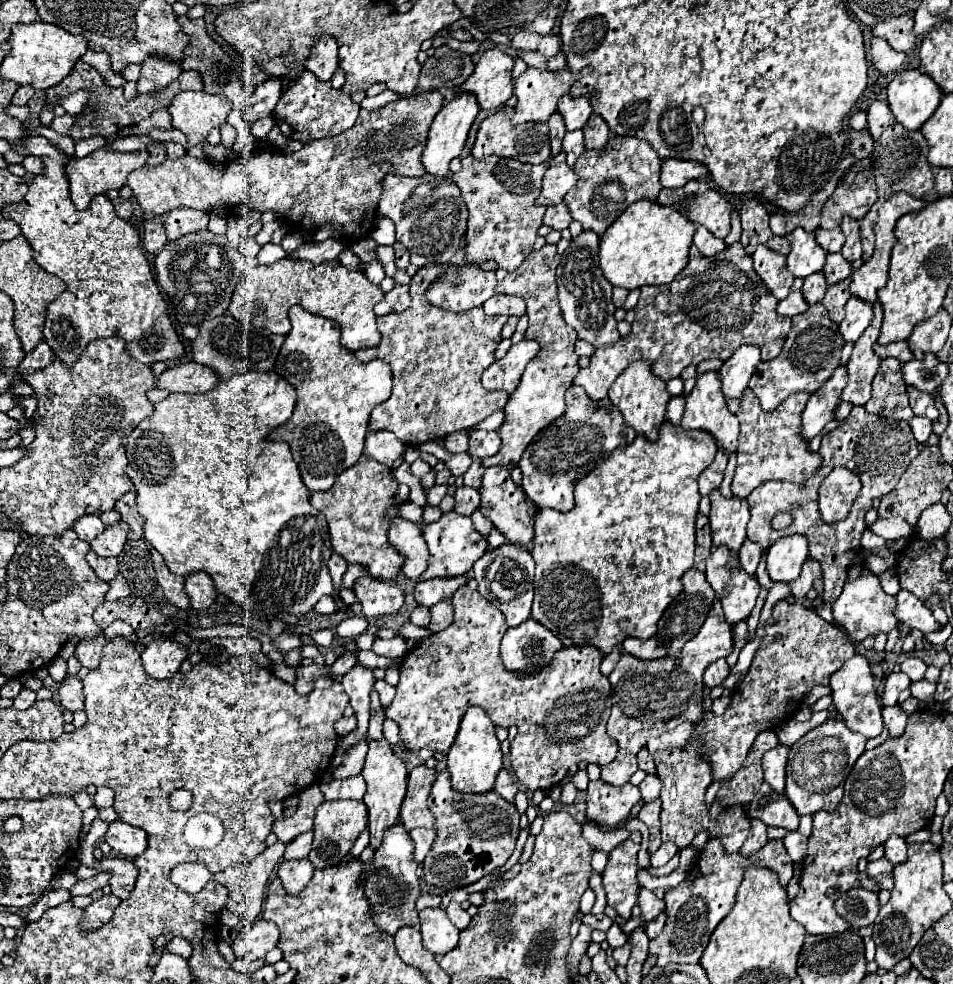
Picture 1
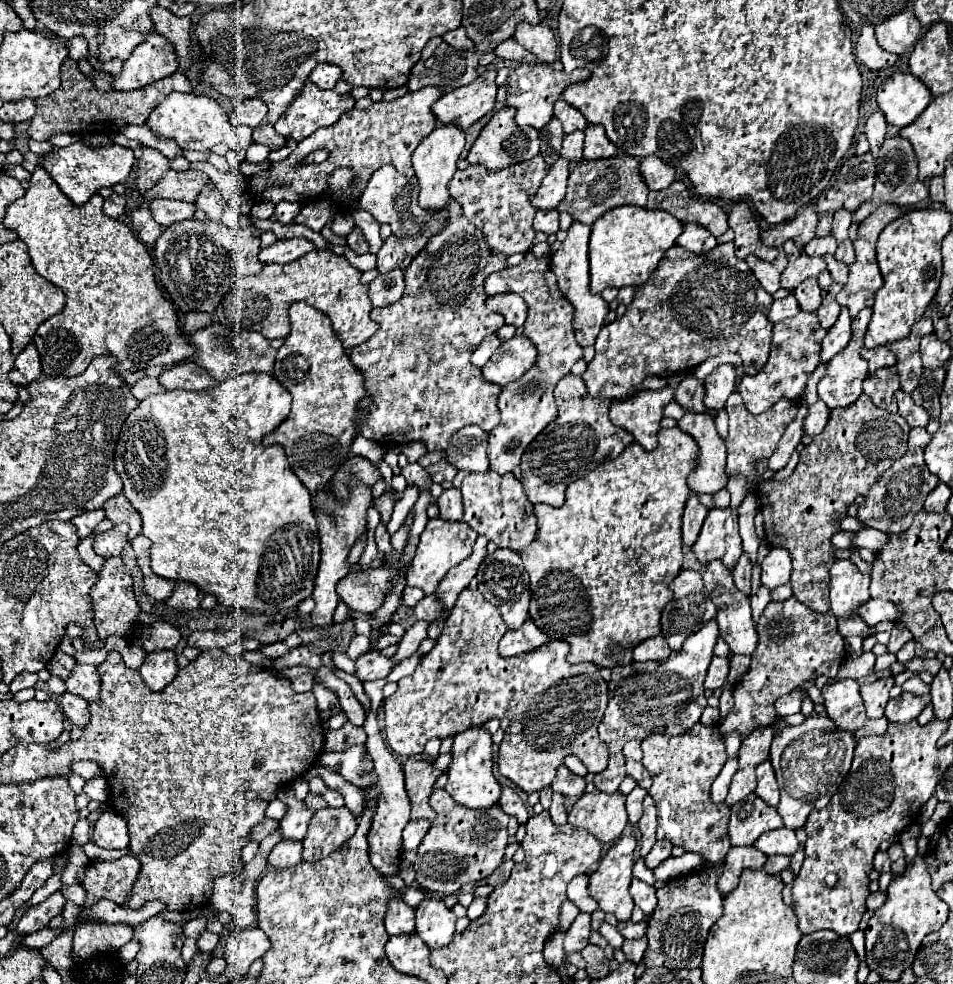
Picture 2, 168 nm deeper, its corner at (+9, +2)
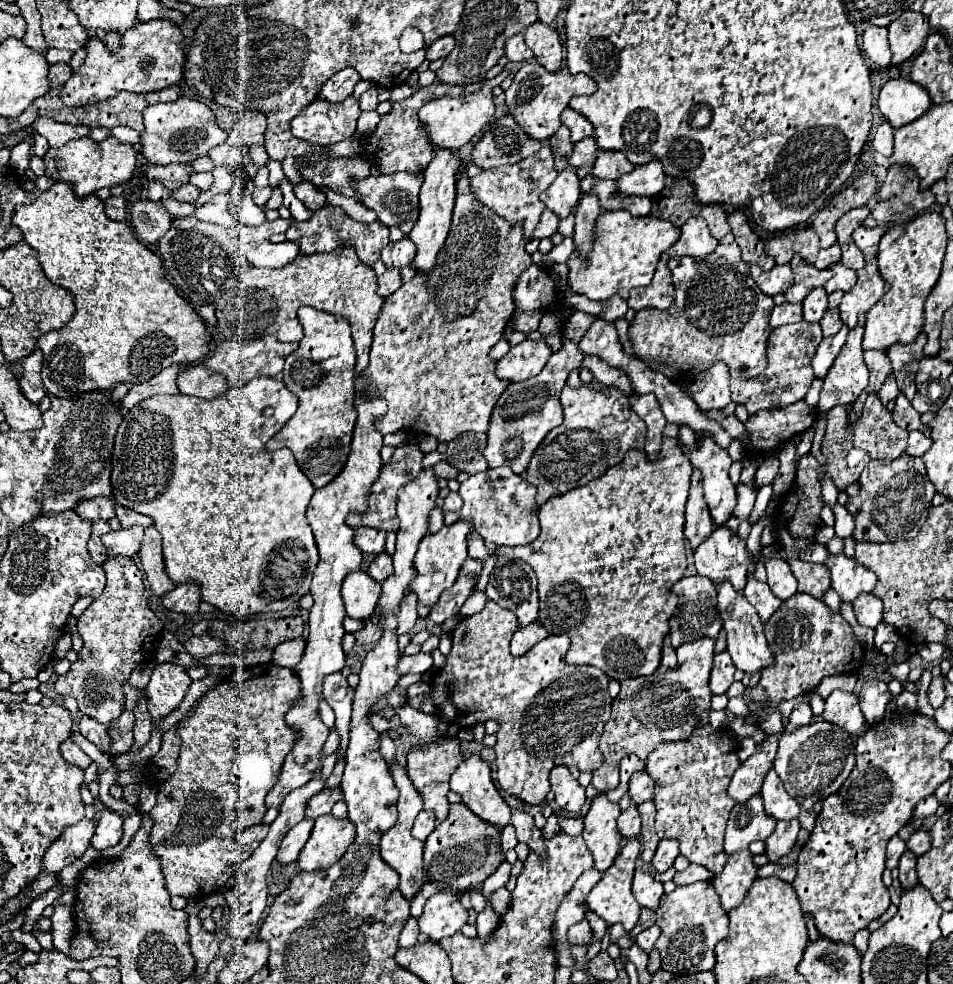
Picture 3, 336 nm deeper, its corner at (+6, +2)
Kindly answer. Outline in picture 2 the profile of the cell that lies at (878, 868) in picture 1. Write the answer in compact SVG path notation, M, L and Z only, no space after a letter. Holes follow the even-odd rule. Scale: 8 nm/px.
M878 851L874 855L874 869L878 873L890 873L890 859L888 859L888 855L884 851Z

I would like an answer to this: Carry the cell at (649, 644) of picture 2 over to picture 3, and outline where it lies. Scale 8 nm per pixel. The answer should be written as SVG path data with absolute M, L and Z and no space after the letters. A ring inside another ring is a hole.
M665 637L665 643L663 643L663 659L661 659L661 665L665 667L675 667L677 663L677 657L675 657L675 649L671 645L671 639Z

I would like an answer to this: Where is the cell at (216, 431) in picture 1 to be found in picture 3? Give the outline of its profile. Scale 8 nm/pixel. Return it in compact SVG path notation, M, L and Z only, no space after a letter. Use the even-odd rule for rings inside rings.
M253 379L253 383L247 383L245 387L229 389L227 393L215 397L215 399L199 399L189 395L155 395L145 401L141 401L129 415L125 415L119 423L115 445L113 445L113 457L111 457L111 487L113 487L113 499L133 509L141 515L149 515L155 521L155 527L163 535L163 557L165 557L165 569L173 583L197 583L201 589L203 601L215 605L219 611L229 615L255 615L255 613L271 613L281 611L291 605L295 605L305 593L309 593L311 575L317 567L317 547L311 533L311 527L305 519L305 509L315 493L315 485L303 475L299 465L293 459L293 453L289 449L281 451L265 451L265 443L283 429L283 425L295 415L297 411L297 397L285 387L279 379Z

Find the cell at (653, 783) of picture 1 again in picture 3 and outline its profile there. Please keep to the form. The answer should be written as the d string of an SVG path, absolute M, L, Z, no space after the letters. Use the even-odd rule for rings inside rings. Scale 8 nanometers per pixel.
M631 805L627 811L623 811L617 819L617 829L623 839L633 839L641 831L641 817L637 815L637 805Z

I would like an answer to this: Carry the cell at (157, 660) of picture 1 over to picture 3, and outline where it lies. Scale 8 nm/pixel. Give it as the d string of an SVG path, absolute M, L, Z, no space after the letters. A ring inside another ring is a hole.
M159 665L153 669L151 681L145 689L149 699L149 713L153 717L153 725L157 727L165 715L175 711L183 697L187 695L187 689L191 685L191 677L187 675L187 669L177 665Z

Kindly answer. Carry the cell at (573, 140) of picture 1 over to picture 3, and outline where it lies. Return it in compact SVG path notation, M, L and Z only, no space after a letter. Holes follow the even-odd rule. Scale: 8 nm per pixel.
M589 137L589 139L583 139L581 143L575 145L575 151L573 151L569 163L577 169L579 179L583 179L583 177L591 175L595 159L597 159L597 145L595 145L595 139Z

